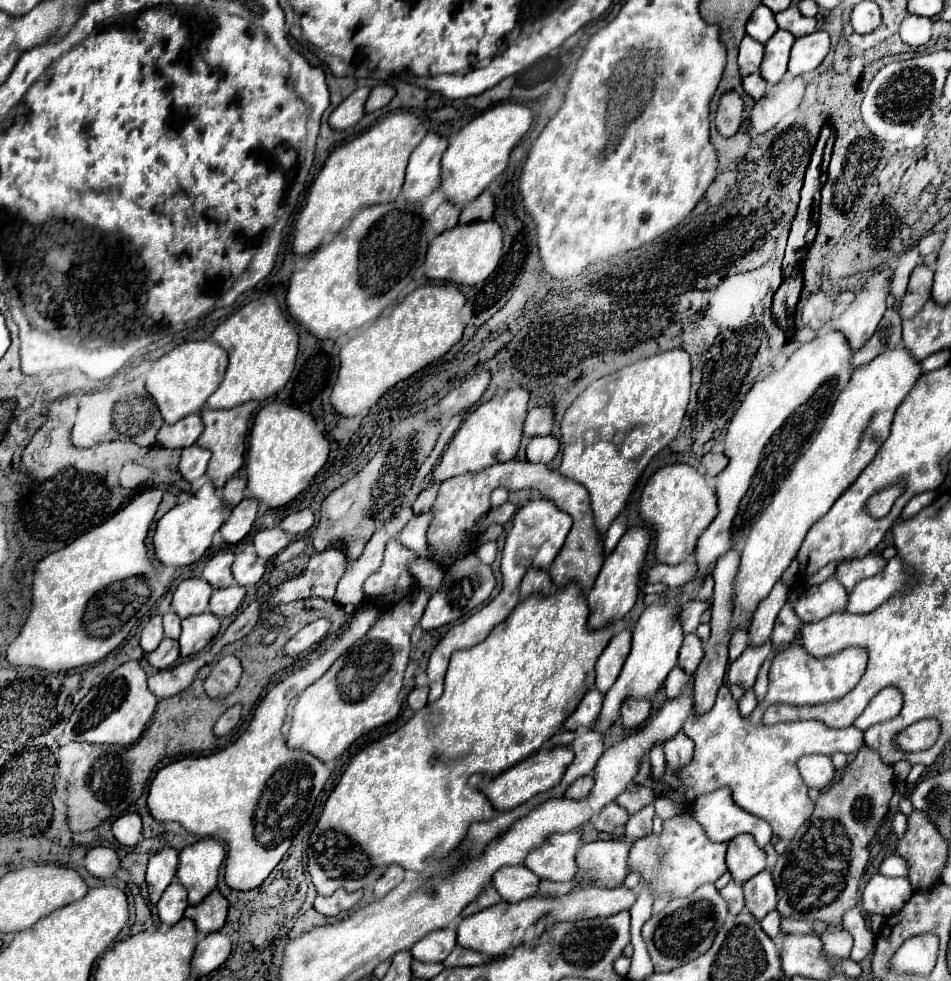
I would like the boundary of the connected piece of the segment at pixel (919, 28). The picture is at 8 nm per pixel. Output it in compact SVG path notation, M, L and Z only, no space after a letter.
M907 16L901 24L901 40L909 46L921 46L927 44L927 40L931 38L931 28L933 28L933 20L931 18L921 18L921 16Z

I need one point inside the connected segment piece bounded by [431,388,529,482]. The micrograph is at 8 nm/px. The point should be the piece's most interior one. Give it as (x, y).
(492, 433)

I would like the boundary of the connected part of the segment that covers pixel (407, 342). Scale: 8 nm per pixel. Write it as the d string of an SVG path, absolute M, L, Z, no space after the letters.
M451 282L425 284L407 294L389 316L379 318L341 348L341 368L331 392L333 408L343 416L355 416L375 406L391 386L439 360L463 336L465 324L459 318L463 306L465 296Z

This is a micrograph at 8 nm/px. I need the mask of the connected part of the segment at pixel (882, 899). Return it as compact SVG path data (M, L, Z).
M873 876L863 890L863 908L871 914L891 916L899 912L913 896L911 882L907 878Z

